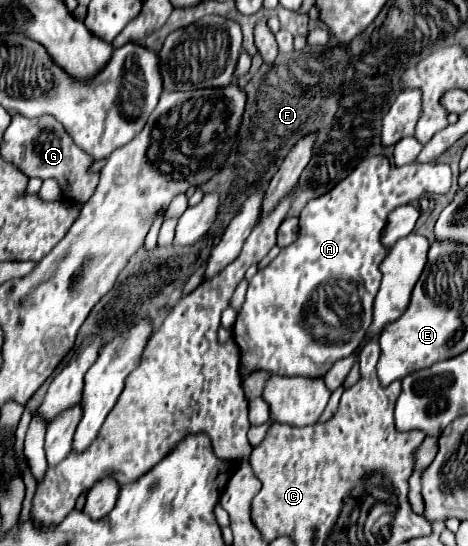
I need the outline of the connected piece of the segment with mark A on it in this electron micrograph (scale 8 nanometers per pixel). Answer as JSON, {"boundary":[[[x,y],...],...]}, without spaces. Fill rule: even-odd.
{"boundary":[[[372,156],[372,158],[366,158],[364,162],[360,162],[360,166],[356,166],[356,170],[346,176],[342,182],[338,182],[328,194],[320,196],[320,198],[314,198],[306,204],[306,208],[302,210],[300,214],[300,236],[296,242],[292,242],[290,246],[282,248],[280,254],[266,266],[266,268],[260,268],[256,272],[256,276],[250,280],[250,286],[248,286],[248,294],[246,294],[246,300],[242,304],[242,308],[238,310],[238,316],[236,316],[236,322],[232,326],[232,334],[234,334],[234,342],[238,344],[240,348],[240,362],[244,366],[244,370],[248,374],[252,372],[270,372],[270,374],[278,374],[278,376],[306,376],[306,378],[322,378],[330,366],[342,358],[348,358],[358,346],[360,342],[364,340],[366,336],[366,330],[368,326],[372,324],[372,302],[374,302],[374,296],[378,292],[378,286],[380,286],[380,262],[384,260],[384,256],[388,254],[388,250],[382,246],[380,238],[382,238],[382,230],[386,226],[386,220],[388,220],[388,214],[402,206],[402,204],[412,204],[414,200],[422,198],[424,194],[430,196],[430,194],[446,194],[452,186],[452,172],[450,172],[450,166],[446,164],[408,164],[408,166],[392,166],[388,162],[386,156]]]}

